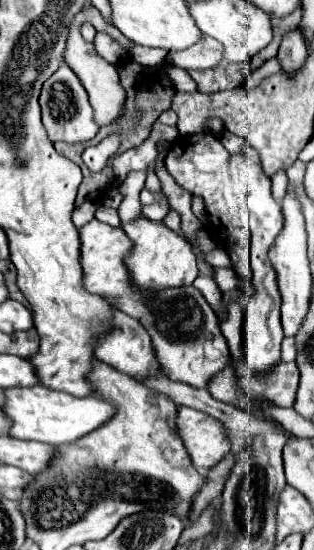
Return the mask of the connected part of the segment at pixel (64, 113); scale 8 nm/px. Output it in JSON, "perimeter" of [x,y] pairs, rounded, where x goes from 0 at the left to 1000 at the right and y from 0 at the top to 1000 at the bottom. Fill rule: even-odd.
{"perimeter":[[[201,116],[156,145],[143,145],[124,189],[131,189],[131,218],[162,258],[213,258],[213,262],[277,258],[315,236],[315,229],[296,222],[296,196],[277,182],[277,167],[258,145],[213,116]]]}

